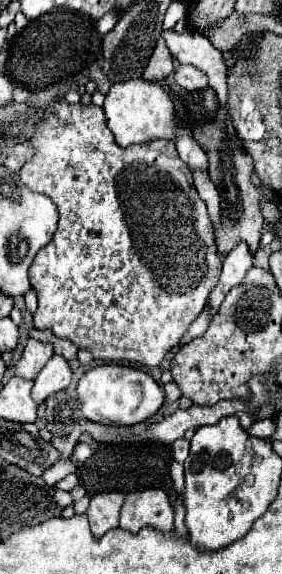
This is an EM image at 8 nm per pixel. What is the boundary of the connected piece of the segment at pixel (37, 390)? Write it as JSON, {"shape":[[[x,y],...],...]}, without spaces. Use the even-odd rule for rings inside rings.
{"shape":[[[53,356],[45,370],[39,372],[39,376],[35,378],[35,386],[33,386],[33,396],[35,396],[35,402],[41,404],[45,402],[45,398],[53,392],[59,392],[59,390],[65,390],[69,384],[71,384],[71,378],[73,378],[73,372],[69,368],[69,362],[63,358],[63,356]]]}

